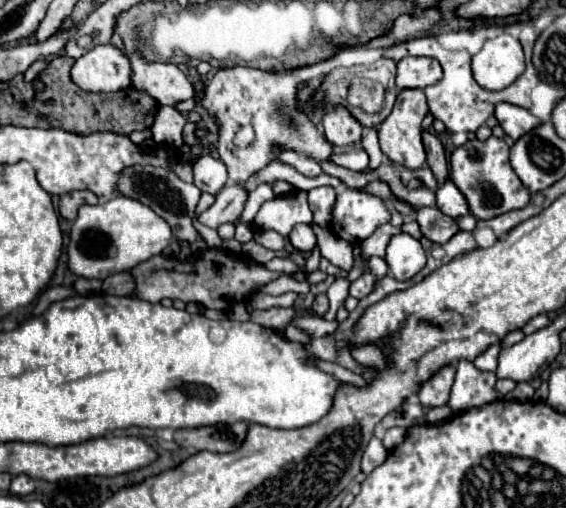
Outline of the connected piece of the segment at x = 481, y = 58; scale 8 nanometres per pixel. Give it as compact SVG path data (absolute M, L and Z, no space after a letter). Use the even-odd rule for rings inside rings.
M501 33L485 41L481 53L473 57L475 81L489 91L509 87L525 69L523 47L519 39L509 33Z

